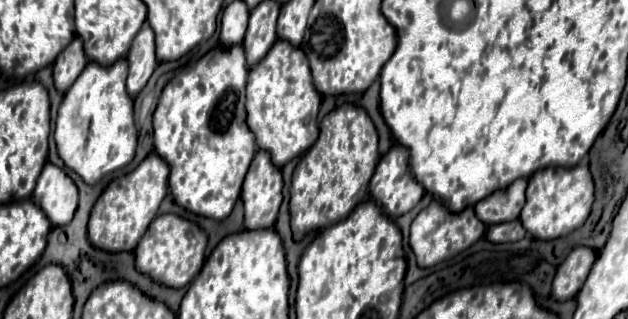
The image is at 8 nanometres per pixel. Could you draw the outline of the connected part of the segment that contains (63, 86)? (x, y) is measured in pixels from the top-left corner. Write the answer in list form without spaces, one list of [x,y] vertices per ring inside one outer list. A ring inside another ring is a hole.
[[[76,36],[60,52],[60,56],[54,62],[54,84],[56,84],[56,90],[60,94],[64,94],[70,88],[70,84],[74,84],[74,80],[82,74],[86,64],[88,64],[88,60],[86,60],[86,54],[84,54],[84,48],[82,48],[82,40]]]

